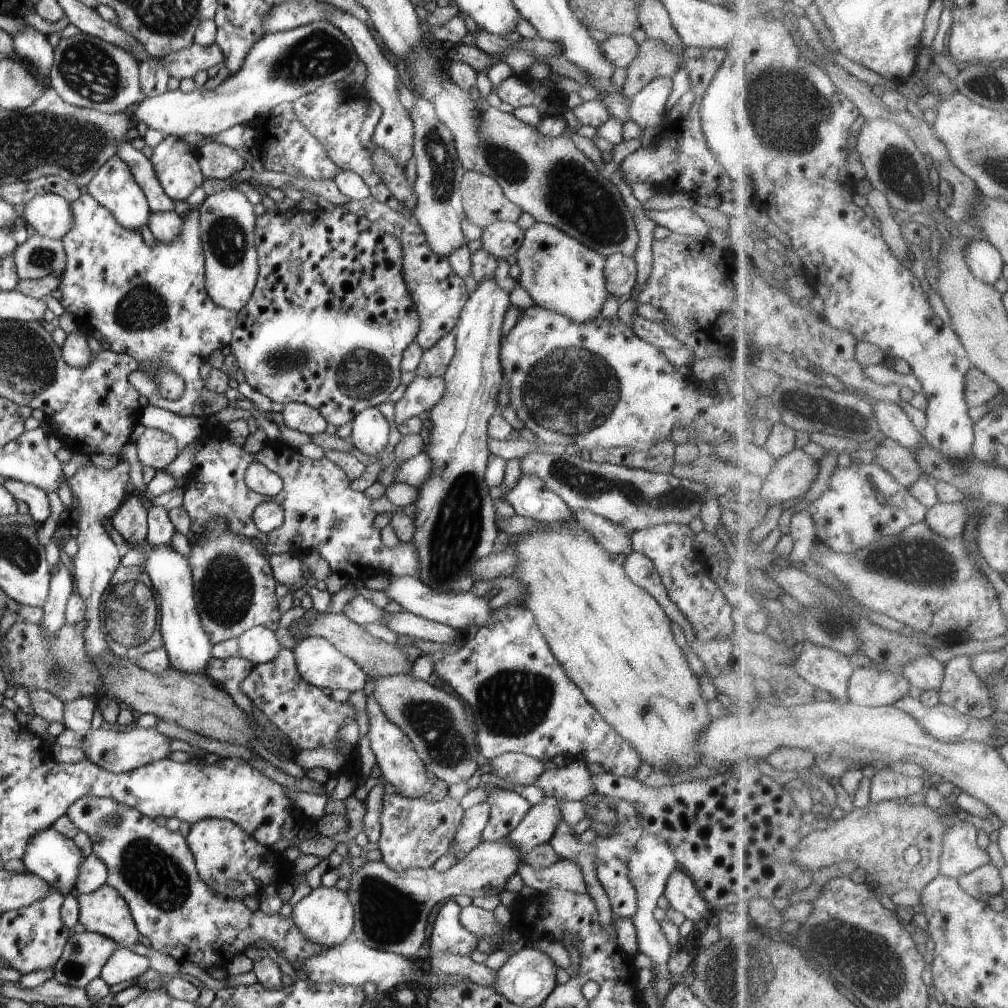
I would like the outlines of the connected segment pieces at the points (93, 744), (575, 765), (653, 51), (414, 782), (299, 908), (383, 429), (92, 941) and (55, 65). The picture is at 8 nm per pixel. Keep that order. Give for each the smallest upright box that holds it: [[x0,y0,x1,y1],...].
[[81,727,173,774],[534,760,596,800],[621,38,679,98],[366,695,449,801],[291,884,355,948],[348,407,390,454],[53,931,119,989],[50,33,146,114]]

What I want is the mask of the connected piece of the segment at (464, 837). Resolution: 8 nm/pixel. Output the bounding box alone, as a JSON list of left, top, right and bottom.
[453,801,490,854]

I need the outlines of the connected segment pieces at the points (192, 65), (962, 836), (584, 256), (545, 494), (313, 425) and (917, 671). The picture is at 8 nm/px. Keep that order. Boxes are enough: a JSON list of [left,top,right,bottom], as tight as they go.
[[160,42,225,80],[941,821,990,878],[515,221,609,324],[504,474,576,523],[280,403,328,435],[903,655,947,691]]

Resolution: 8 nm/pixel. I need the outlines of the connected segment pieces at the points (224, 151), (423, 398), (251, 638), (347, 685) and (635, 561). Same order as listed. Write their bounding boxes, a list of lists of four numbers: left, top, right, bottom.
[[195,141,244,179],[394,375,446,425],[237,626,280,665],[291,636,368,692],[624,552,683,621]]

